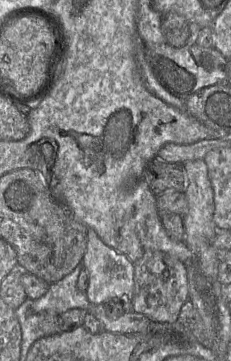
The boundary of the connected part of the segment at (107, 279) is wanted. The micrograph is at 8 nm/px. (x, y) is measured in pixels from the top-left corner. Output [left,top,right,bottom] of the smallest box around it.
[82,228,135,312]

